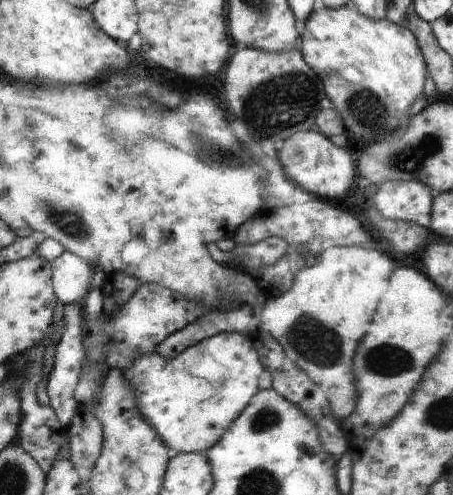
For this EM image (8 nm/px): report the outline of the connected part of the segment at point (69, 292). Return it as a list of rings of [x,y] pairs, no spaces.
[[[64,252],[51,263],[53,287],[61,303],[83,303],[90,291],[94,269],[70,252]]]

